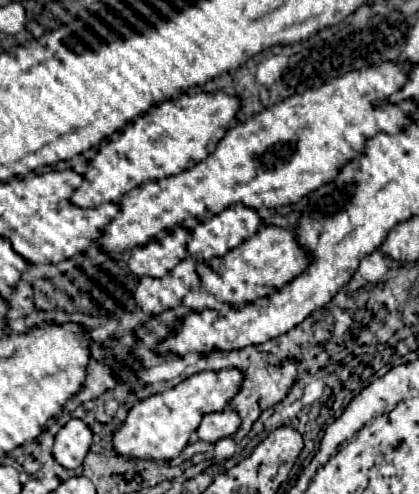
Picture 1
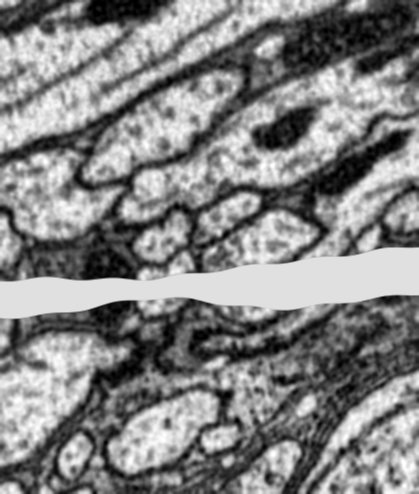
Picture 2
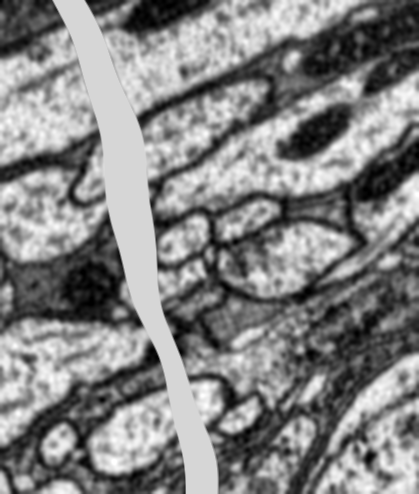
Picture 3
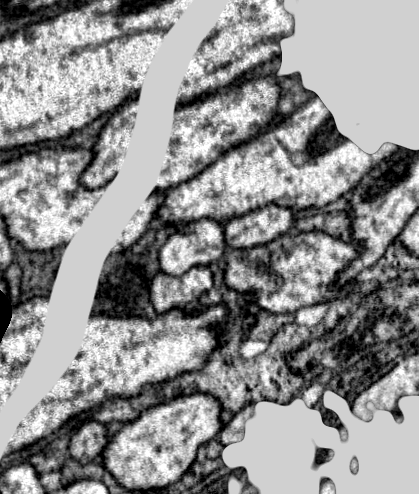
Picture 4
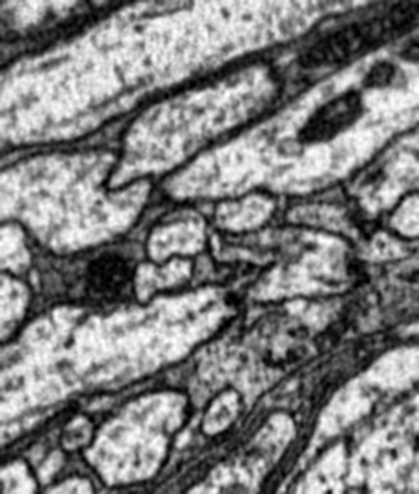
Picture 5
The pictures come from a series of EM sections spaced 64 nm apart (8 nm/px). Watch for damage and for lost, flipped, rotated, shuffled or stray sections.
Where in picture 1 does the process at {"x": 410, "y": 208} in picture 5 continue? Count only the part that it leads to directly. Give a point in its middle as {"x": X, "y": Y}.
{"x": 405, "y": 244}

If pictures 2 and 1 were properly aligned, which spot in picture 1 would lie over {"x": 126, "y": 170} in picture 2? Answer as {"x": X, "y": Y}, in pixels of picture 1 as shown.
{"x": 127, "y": 185}

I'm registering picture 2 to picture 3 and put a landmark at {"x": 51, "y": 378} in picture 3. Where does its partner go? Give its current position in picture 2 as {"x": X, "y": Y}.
{"x": 72, "y": 387}

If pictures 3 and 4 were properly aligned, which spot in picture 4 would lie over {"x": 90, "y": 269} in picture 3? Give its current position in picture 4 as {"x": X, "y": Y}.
{"x": 126, "y": 272}

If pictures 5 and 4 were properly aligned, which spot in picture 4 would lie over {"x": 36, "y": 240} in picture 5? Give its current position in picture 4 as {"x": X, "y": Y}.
{"x": 20, "y": 233}

